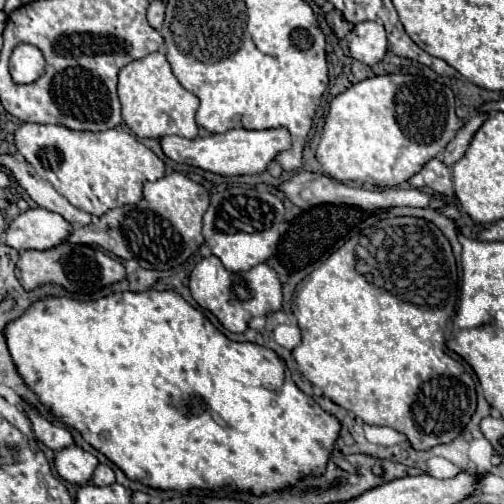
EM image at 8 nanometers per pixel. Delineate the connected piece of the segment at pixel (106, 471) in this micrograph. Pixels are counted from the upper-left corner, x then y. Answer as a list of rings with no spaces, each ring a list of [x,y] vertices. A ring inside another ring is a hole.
[[[99,464],[97,468],[95,468],[95,474],[93,474],[93,480],[91,480],[95,486],[109,486],[109,484],[113,484],[115,482],[115,474],[113,474],[113,470],[109,468],[109,466],[105,466],[105,464]]]

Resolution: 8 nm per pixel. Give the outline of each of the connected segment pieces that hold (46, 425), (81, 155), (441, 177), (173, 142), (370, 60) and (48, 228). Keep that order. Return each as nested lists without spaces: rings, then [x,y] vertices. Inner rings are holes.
[[[29,408],[25,414],[31,420],[35,438],[41,440],[47,448],[51,448],[51,450],[57,452],[57,450],[63,450],[65,446],[73,444],[73,438],[71,438],[71,432],[69,430],[53,426],[49,420],[45,420],[43,416],[39,416],[39,412],[35,408]]]
[[[21,124],[15,132],[19,154],[49,180],[73,206],[103,216],[111,208],[137,204],[143,198],[143,184],[165,176],[165,164],[147,146],[123,130],[75,132],[55,124]]]
[[[439,158],[429,160],[421,172],[417,172],[411,180],[413,186],[423,188],[429,186],[433,188],[437,194],[445,196],[445,198],[453,198],[453,180],[451,180],[451,170],[449,166],[445,166]]]
[[[233,128],[223,134],[211,134],[211,136],[193,138],[193,140],[181,138],[181,136],[161,136],[159,144],[163,154],[177,164],[197,166],[221,176],[245,176],[245,174],[265,172],[269,160],[273,160],[275,154],[291,146],[291,138],[285,128],[273,128],[273,130],[261,130],[261,132]]]
[[[361,22],[353,28],[353,36],[349,42],[349,52],[355,60],[373,66],[383,60],[387,52],[387,36],[385,28],[377,22]]]
[[[45,208],[21,212],[5,230],[5,244],[15,250],[49,250],[69,236],[71,224]]]

